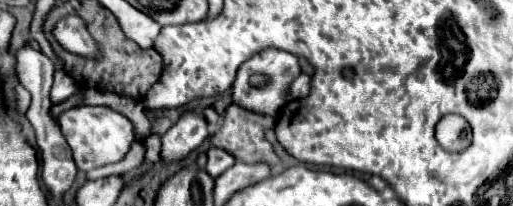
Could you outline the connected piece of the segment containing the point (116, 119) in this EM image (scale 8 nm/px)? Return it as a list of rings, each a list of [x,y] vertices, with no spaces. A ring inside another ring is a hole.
[[[77,106],[61,112],[57,120],[81,172],[89,172],[93,168],[123,160],[125,154],[131,150],[133,142],[137,140],[133,122],[109,106]]]

